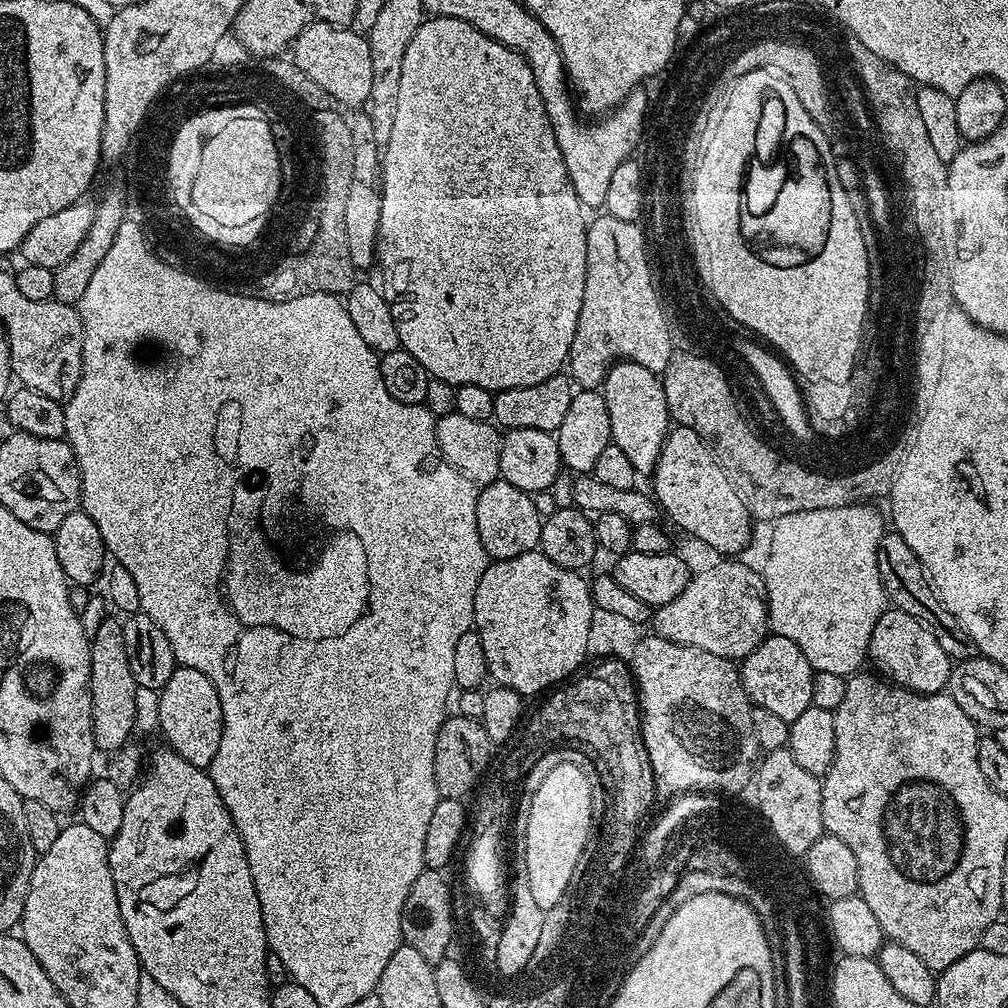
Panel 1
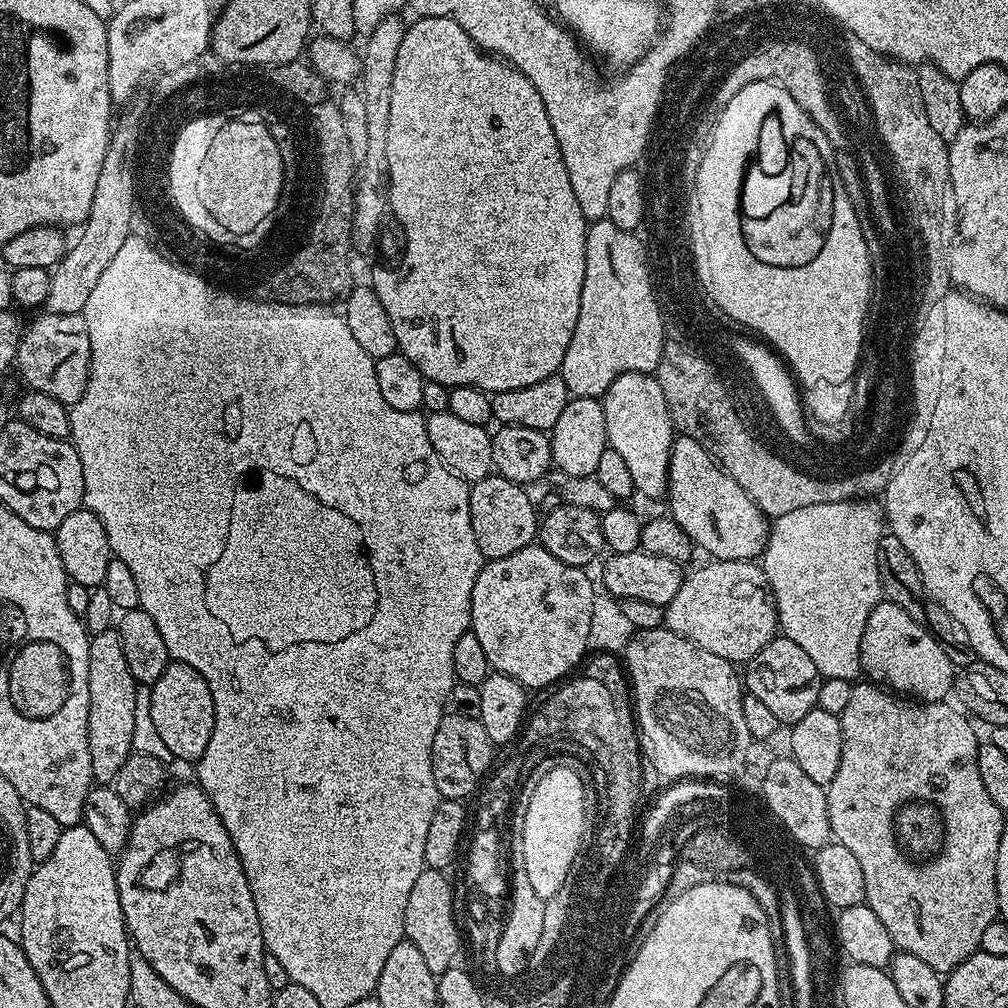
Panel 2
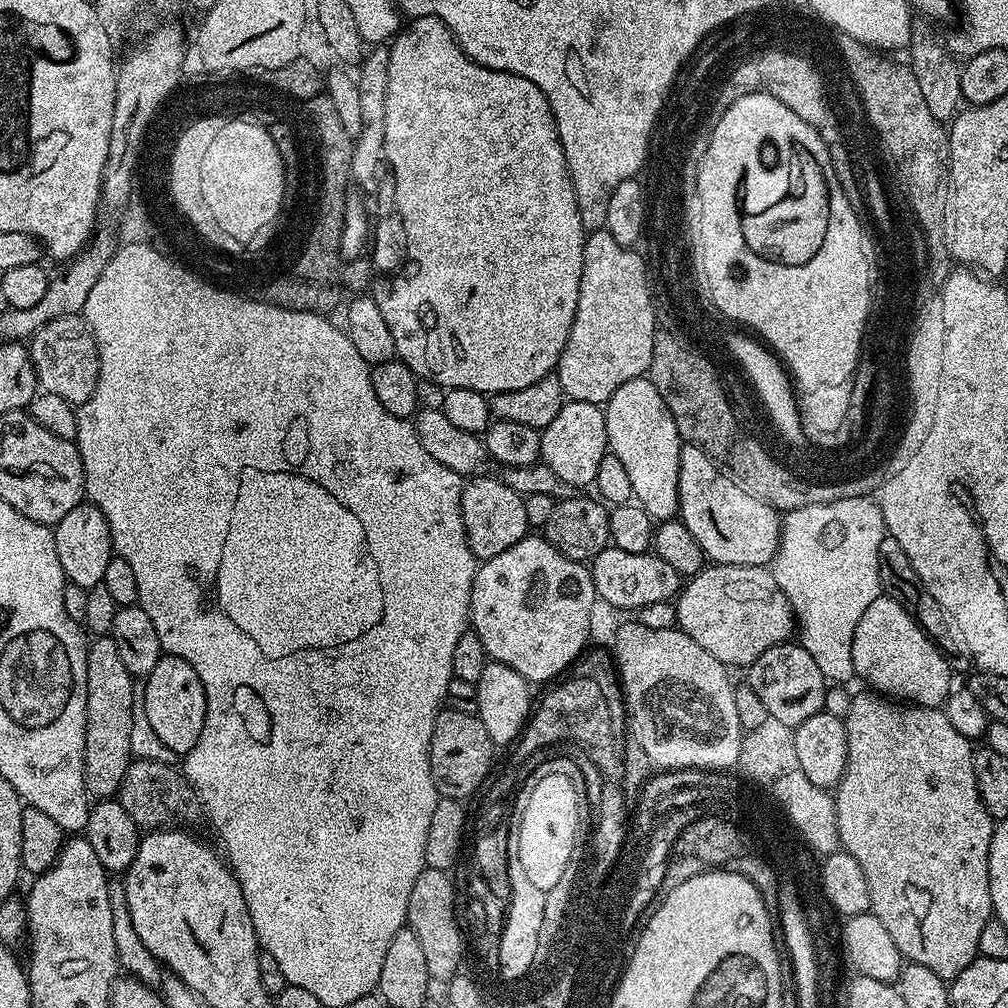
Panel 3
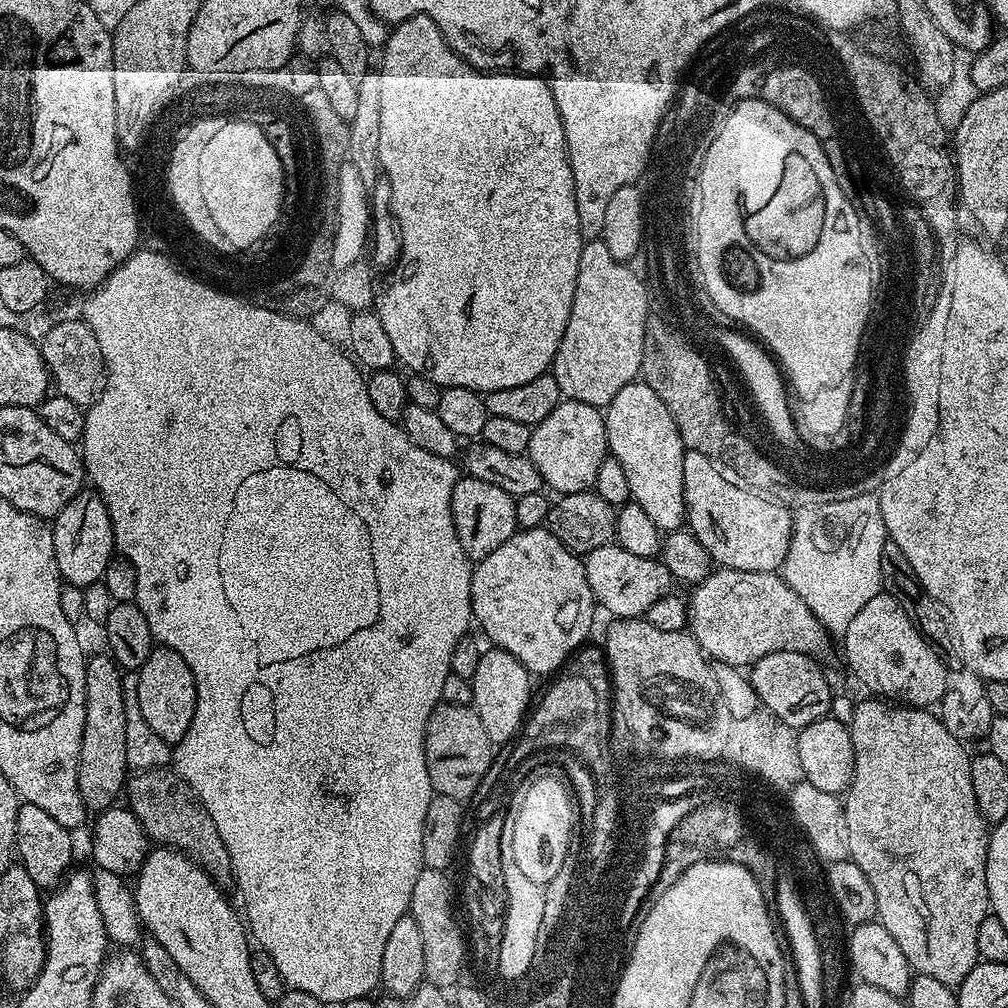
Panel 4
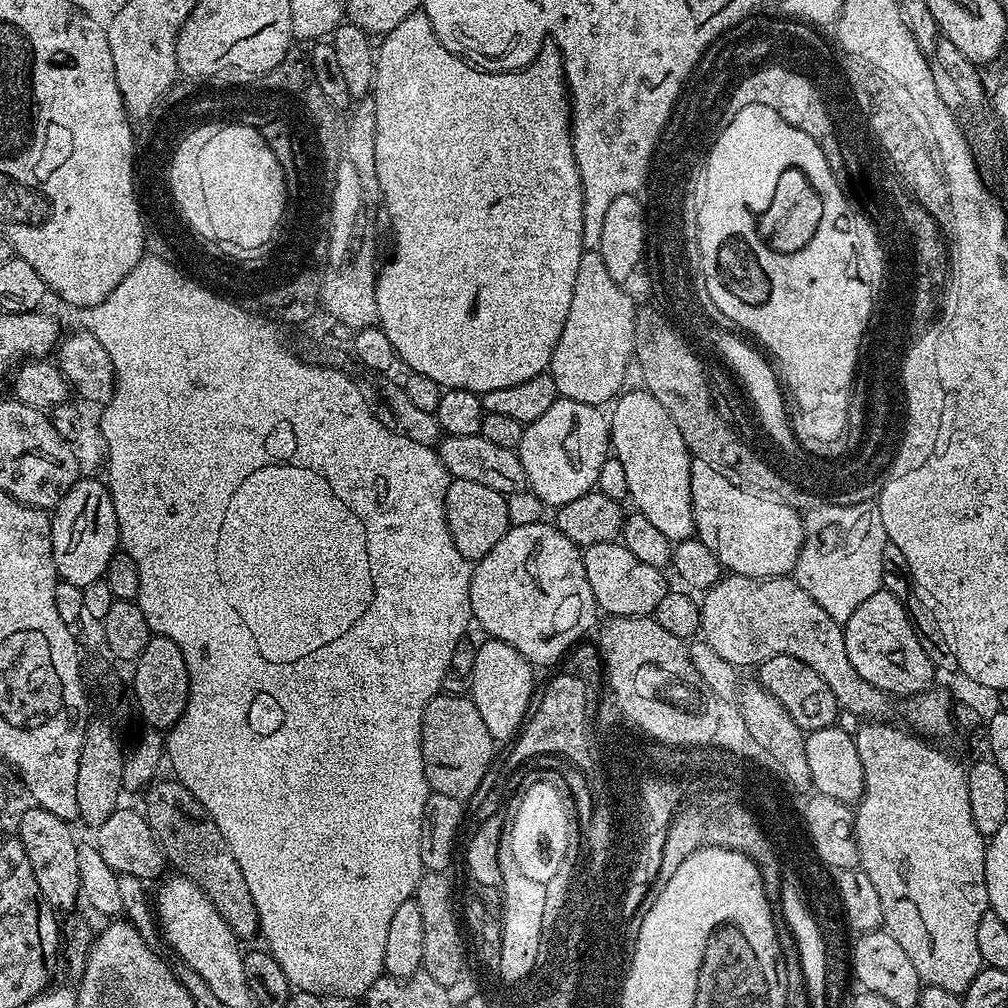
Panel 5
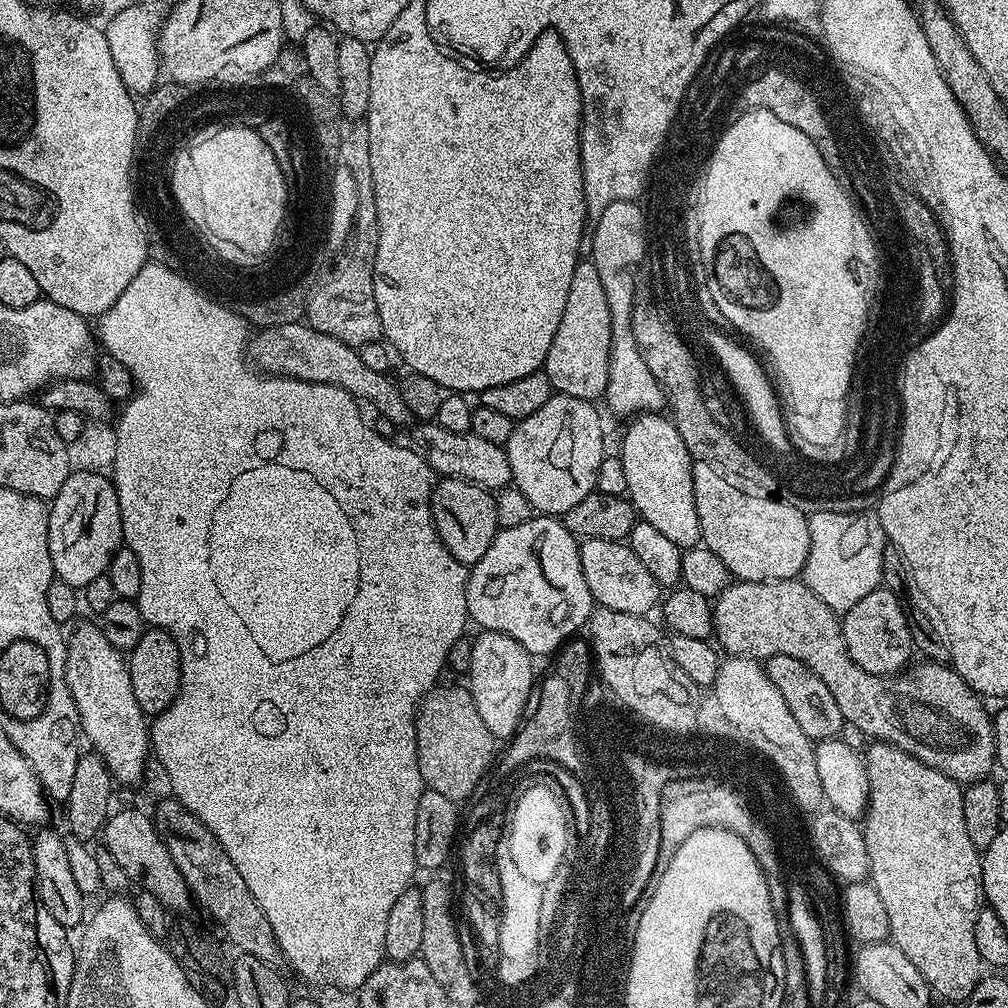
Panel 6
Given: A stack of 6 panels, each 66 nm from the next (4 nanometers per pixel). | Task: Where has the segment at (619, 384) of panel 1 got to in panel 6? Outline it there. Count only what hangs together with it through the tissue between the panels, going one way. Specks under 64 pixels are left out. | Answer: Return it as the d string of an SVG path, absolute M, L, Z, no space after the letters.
M646 412L637 415L624 432L618 455L626 466L626 496L639 519L650 522L681 550L701 543L698 506L694 502L693 458L667 415Z

